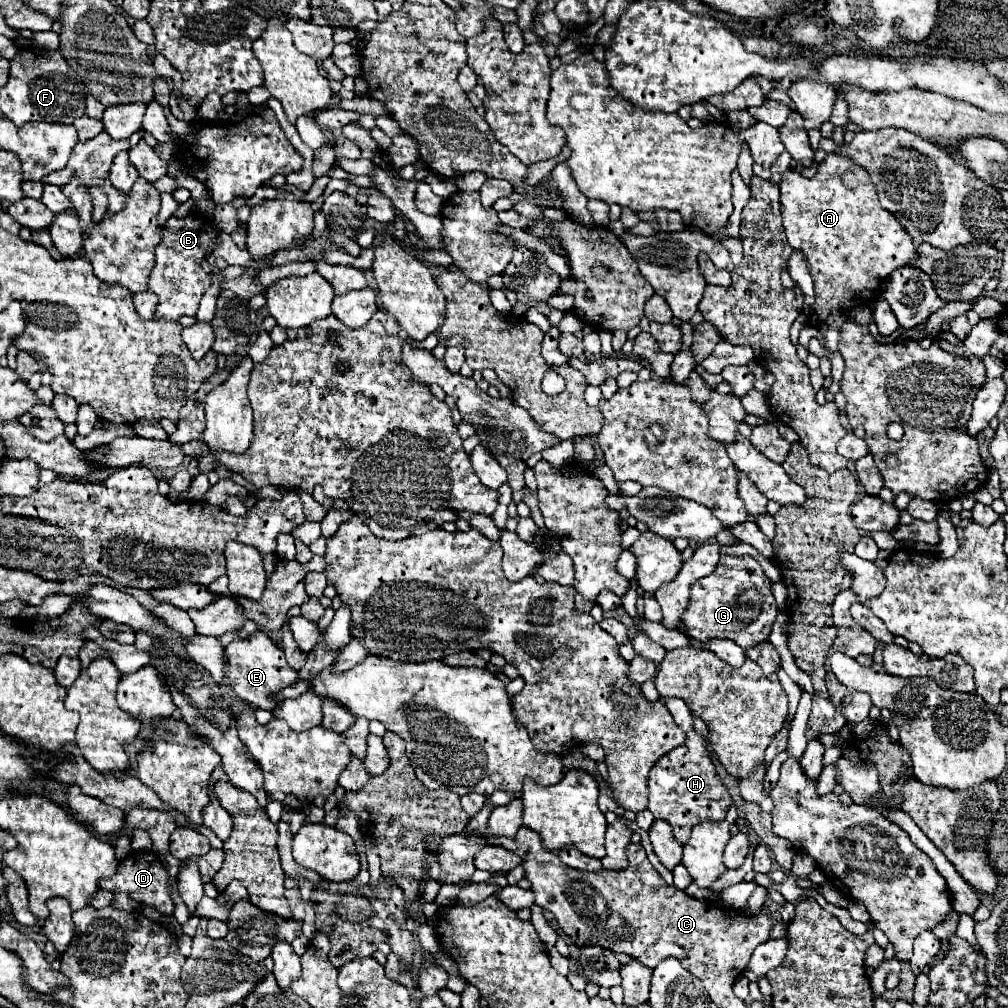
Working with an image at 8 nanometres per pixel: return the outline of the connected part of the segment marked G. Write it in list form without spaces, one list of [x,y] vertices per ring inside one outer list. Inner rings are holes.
[[[720,556],[714,572],[692,584],[690,602],[684,610],[682,622],[688,628],[688,636],[700,642],[728,638],[748,650],[768,638],[776,614],[770,580],[762,572],[760,564],[752,556]]]

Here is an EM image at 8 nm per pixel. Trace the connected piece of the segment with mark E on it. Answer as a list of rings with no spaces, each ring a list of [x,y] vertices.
[[[262,630],[256,632],[252,638],[234,640],[232,644],[228,644],[226,656],[228,656],[226,674],[228,674],[232,690],[242,700],[246,700],[254,710],[256,708],[262,708],[262,710],[276,708],[276,704],[280,704],[280,700],[276,700],[276,694],[282,688],[298,682],[298,674],[288,666],[284,652],[278,646],[274,646],[274,642]]]

